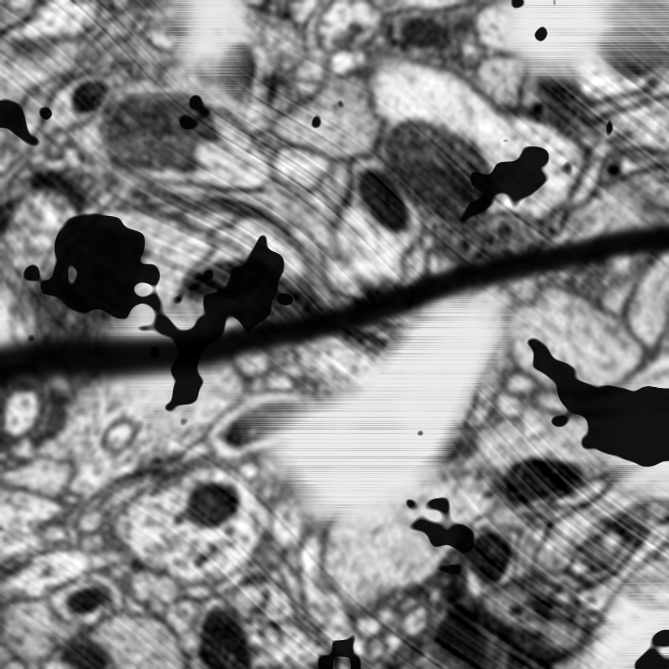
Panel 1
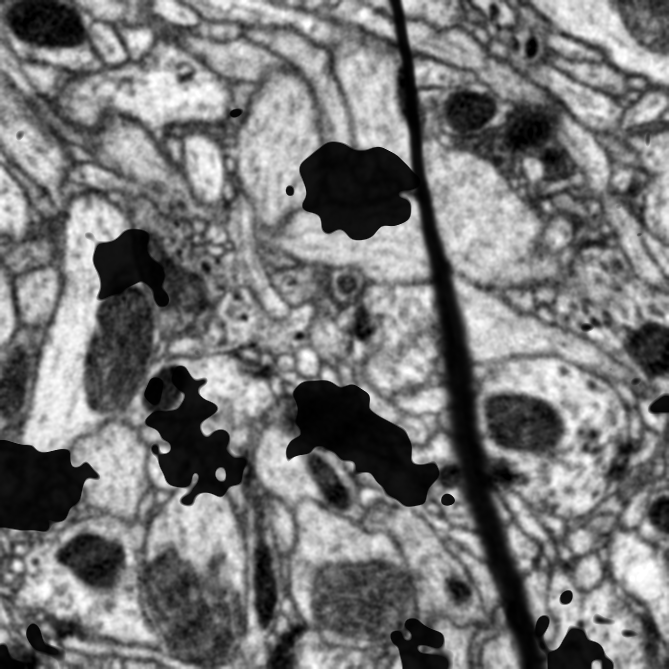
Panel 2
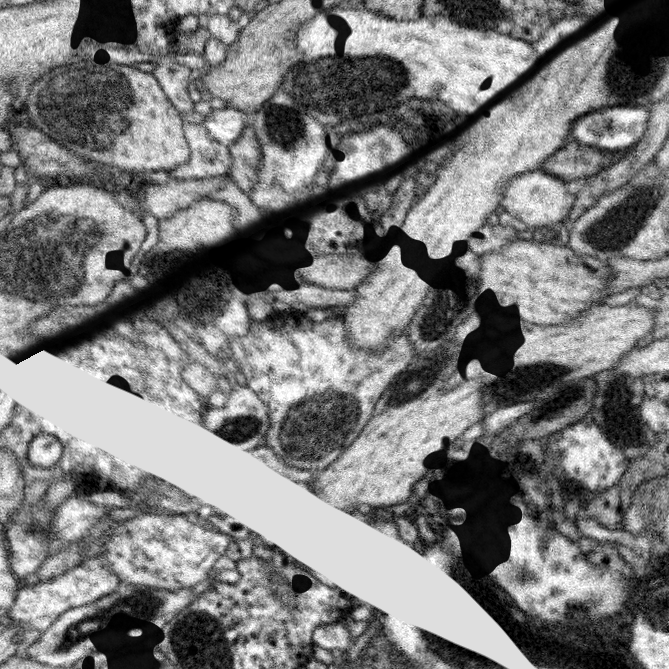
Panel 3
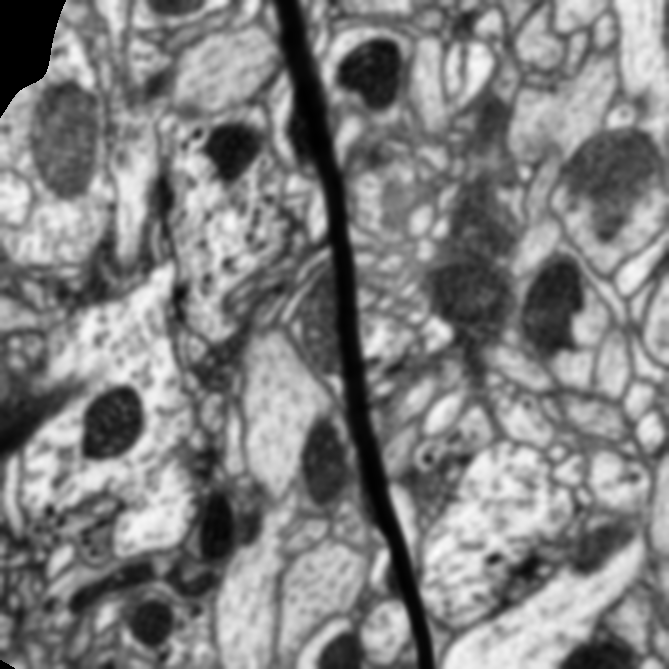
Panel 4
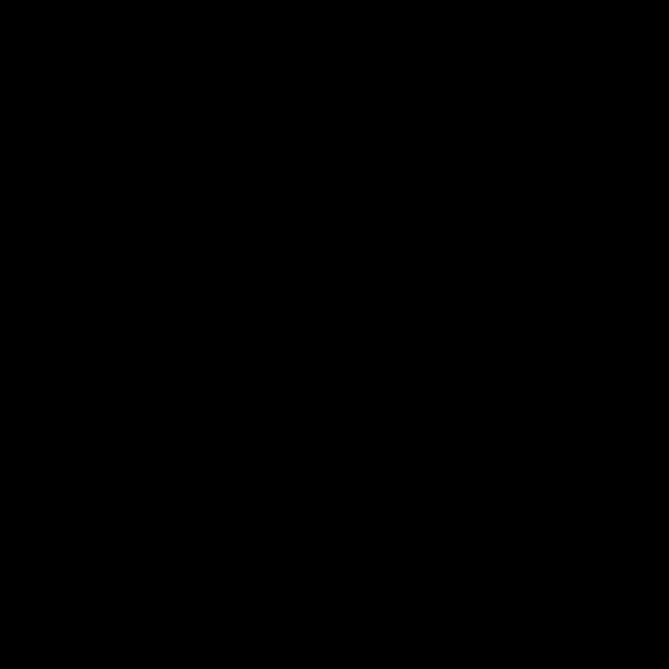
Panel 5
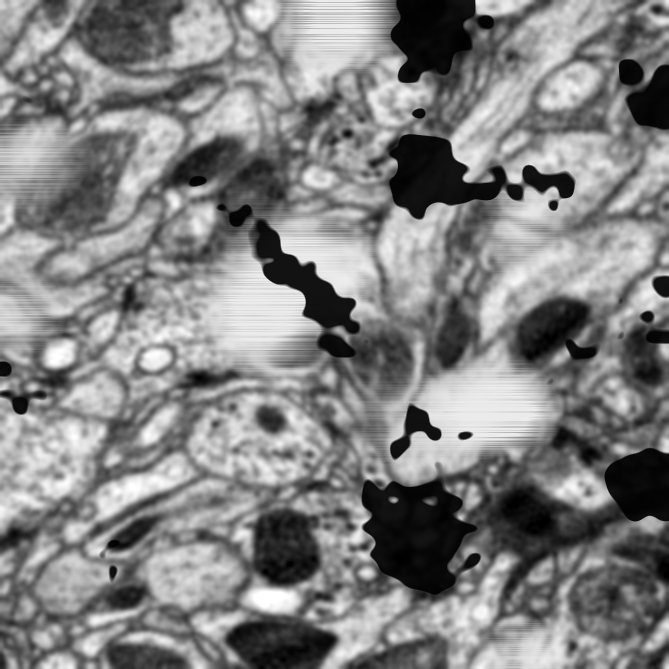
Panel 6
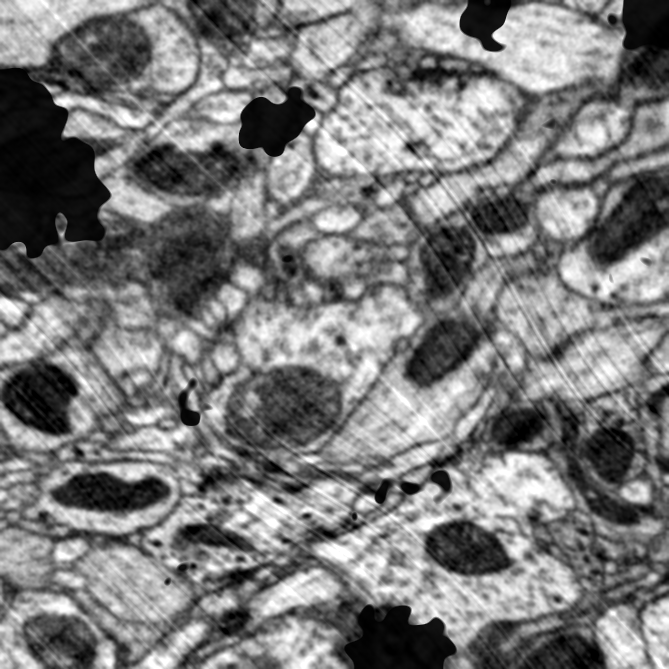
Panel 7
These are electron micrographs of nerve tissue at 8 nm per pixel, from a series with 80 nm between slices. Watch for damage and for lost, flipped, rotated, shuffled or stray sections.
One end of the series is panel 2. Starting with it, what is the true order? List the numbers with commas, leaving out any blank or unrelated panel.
2, 1, 6, 3, 4, 7

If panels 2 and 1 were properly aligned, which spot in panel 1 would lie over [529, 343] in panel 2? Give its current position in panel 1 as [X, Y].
[266, 550]

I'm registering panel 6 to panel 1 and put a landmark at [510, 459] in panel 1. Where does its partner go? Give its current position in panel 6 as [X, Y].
[503, 326]

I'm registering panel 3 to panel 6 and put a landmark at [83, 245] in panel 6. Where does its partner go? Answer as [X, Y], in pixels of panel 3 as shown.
[56, 313]

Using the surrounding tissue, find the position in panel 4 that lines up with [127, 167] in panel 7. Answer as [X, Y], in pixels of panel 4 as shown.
[568, 259]

